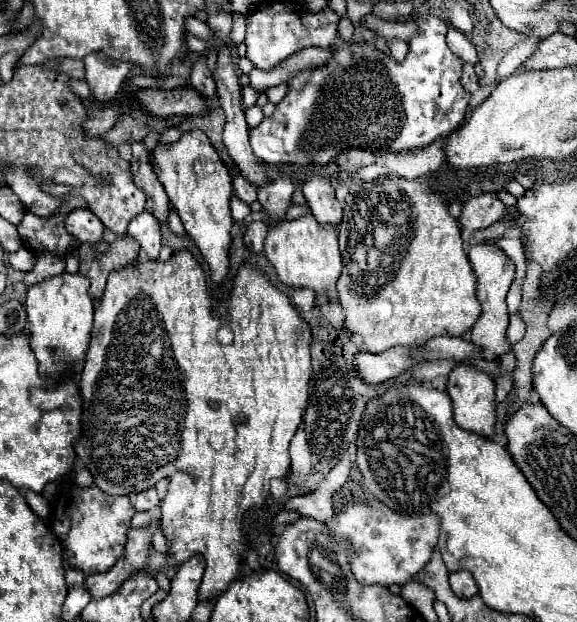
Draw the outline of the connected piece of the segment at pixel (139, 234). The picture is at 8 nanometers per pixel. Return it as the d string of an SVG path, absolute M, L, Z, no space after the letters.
M144 210L136 218L132 218L128 226L128 234L142 246L148 258L158 258L160 246L162 246L162 234L160 234L160 224L152 216L152 212Z

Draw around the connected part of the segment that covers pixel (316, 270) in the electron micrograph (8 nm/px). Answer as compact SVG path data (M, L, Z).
M312 214L296 220L274 222L264 240L264 254L274 264L278 278L294 288L312 288L336 300L336 280L342 272L342 254L338 248L338 228L320 224Z

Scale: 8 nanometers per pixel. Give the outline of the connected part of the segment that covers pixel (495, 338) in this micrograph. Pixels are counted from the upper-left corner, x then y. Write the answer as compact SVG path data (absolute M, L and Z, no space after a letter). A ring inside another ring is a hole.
M482 240L468 246L468 260L476 274L476 294L482 304L482 314L478 322L472 326L470 338L476 346L484 346L484 360L498 360L500 354L510 350L510 342L506 340L508 328L508 310L506 310L506 294L514 280L514 262L504 254L502 248L494 240Z

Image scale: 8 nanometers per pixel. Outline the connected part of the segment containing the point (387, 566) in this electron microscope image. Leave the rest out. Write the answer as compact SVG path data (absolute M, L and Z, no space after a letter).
M346 502L336 516L326 522L326 526L330 526L330 530L344 538L346 542L352 544L352 572L356 576L356 580L360 580L362 584L382 584L382 586L390 586L390 584L404 584L408 580L412 580L412 576L416 572L420 572L424 568L424 564L428 562L434 546L436 546L436 534L438 534L438 522L434 518L428 516L400 516L396 512L392 512L388 506L384 506L382 502L376 504L368 504L368 502Z

